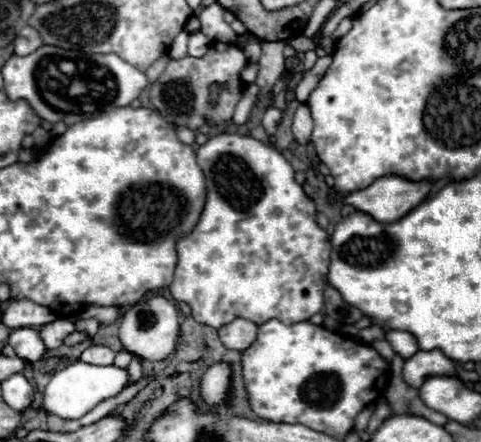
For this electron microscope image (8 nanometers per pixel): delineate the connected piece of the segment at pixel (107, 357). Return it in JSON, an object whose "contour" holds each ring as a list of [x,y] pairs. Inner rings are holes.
{"contour":[[[90,345],[88,349],[82,351],[78,359],[90,365],[110,365],[114,361],[114,353],[106,353],[106,349],[100,345]]]}

